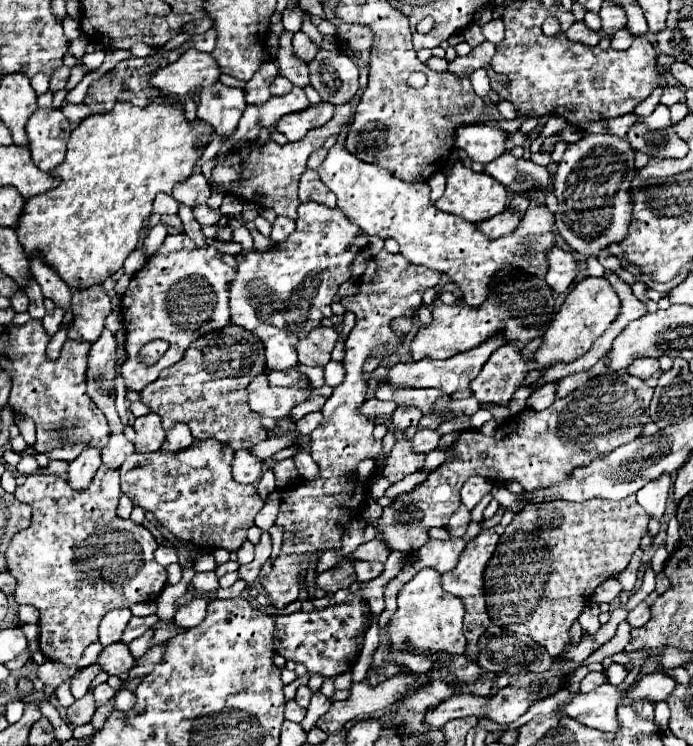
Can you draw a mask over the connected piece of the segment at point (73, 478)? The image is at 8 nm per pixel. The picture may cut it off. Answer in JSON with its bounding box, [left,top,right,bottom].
[67,448,101,490]

